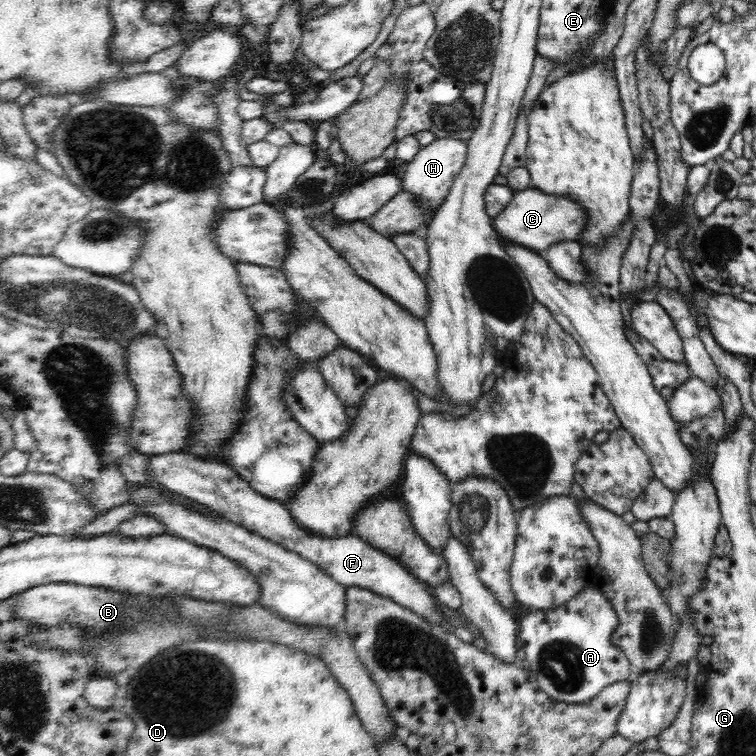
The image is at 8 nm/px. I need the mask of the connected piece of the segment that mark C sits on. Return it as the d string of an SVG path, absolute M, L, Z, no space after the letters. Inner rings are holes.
M536 187L526 190L514 191L512 200L507 208L496 219L492 220L495 233L502 239L520 243L538 254L543 254L550 245L580 240L580 236L586 232L589 213L582 203L560 194L548 194Z

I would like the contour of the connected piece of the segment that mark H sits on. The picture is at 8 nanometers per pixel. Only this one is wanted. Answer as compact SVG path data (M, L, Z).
M435 138L430 144L423 146L408 163L405 175L402 177L402 189L418 195L420 203L425 208L429 208L434 216L453 180L457 177L457 174L460 174L467 159L467 152L468 143L466 139Z

